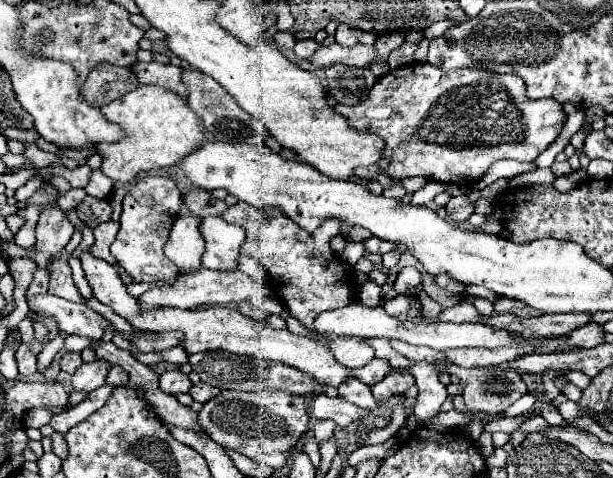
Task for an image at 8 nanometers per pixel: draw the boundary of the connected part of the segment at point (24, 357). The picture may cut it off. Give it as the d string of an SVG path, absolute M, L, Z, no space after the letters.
M26 344L18 348L16 362L18 362L18 370L22 376L32 376L36 372L36 356L32 352L28 352Z

